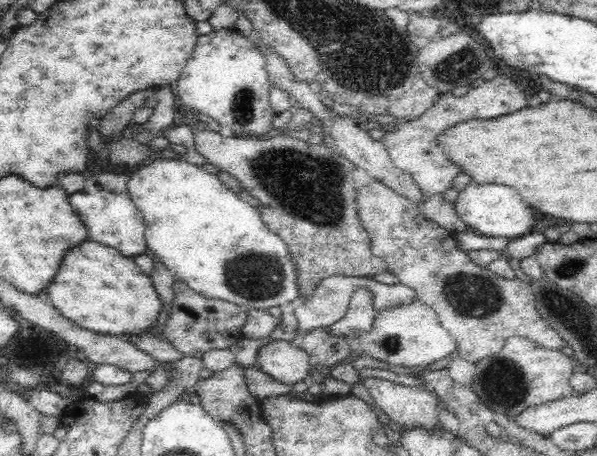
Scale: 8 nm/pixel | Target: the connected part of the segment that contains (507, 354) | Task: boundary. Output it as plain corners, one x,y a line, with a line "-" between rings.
513,336
504,341
499,353
476,363
471,389
488,409
517,416
531,405
574,395
570,384
572,375
573,360
561,350
546,350
530,339

